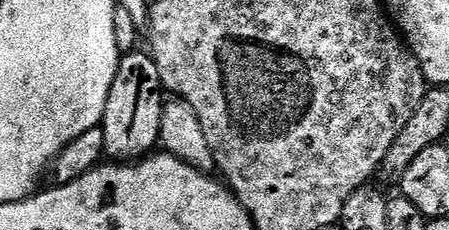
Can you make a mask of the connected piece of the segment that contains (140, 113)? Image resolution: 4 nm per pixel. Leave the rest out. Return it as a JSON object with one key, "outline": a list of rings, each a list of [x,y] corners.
{"outline":[[[124,53],[119,59],[113,88],[109,88],[109,100],[105,104],[101,123],[105,136],[106,157],[119,164],[148,157],[159,146],[164,101],[165,91],[161,84],[161,76],[150,53]]]}

